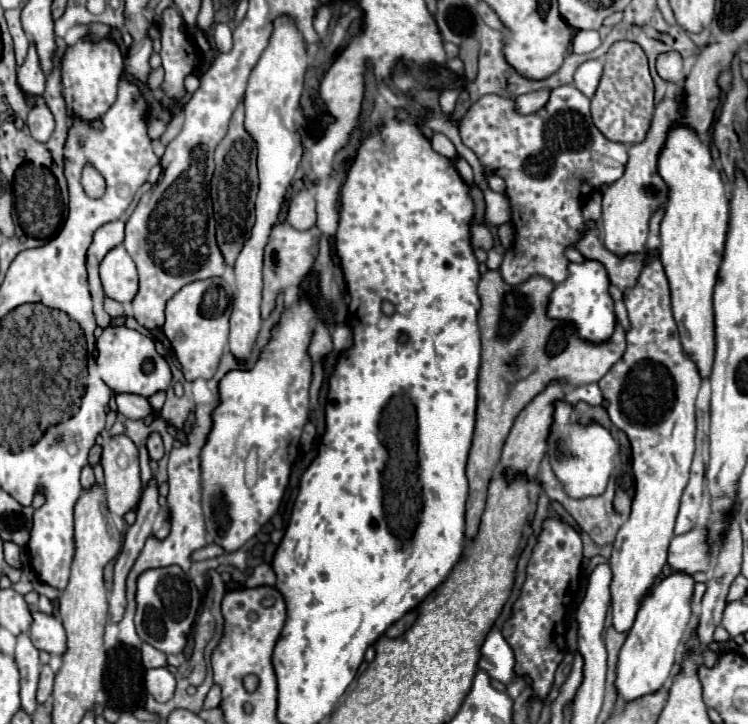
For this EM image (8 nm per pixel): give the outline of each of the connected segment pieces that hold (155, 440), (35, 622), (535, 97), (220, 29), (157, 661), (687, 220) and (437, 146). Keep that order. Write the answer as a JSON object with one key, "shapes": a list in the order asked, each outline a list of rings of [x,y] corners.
{"shapes":[[[[152,433],[146,441],[146,447],[148,447],[148,455],[150,459],[154,461],[160,461],[164,457],[164,445],[162,445],[162,437],[158,433]]],[[[32,611],[30,639],[42,651],[56,653],[56,655],[62,655],[66,651],[66,633],[62,621],[42,611]]],[[[534,91],[534,93],[526,93],[526,95],[522,95],[522,97],[516,97],[516,99],[514,99],[516,113],[522,113],[522,115],[536,113],[540,107],[546,105],[548,95],[550,95],[550,91]]],[[[218,23],[214,31],[214,41],[220,49],[220,53],[228,53],[232,49],[232,29],[226,23]]],[[[144,643],[142,645],[142,663],[146,669],[154,669],[154,667],[166,667],[166,655],[158,649],[154,649],[152,645]]],[[[678,125],[670,129],[668,141],[658,159],[658,171],[670,187],[666,215],[660,225],[660,261],[670,283],[672,313],[684,353],[696,363],[700,377],[706,379],[710,377],[714,359],[712,293],[724,257],[730,203],[726,199],[720,173],[714,167],[710,149],[688,127]]],[[[434,133],[432,139],[430,139],[430,143],[432,143],[432,149],[436,153],[440,153],[440,155],[444,155],[448,159],[456,157],[456,147],[452,145],[452,141],[444,133]]]]}

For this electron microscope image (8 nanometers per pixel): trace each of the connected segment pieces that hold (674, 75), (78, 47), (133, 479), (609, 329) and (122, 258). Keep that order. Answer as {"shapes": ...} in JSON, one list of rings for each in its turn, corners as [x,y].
{"shapes":[[[[664,53],[658,57],[656,61],[656,67],[658,67],[658,73],[662,79],[666,81],[672,81],[672,83],[680,83],[684,79],[684,73],[682,73],[682,57],[678,53]]],[[[84,35],[74,45],[66,47],[60,63],[60,75],[68,117],[92,121],[102,117],[102,113],[106,113],[114,103],[118,81],[124,77],[124,55],[114,39],[94,39],[92,35]]],[[[126,435],[110,437],[102,447],[100,465],[106,477],[106,501],[108,509],[116,515],[124,515],[130,509],[138,507],[142,495],[140,467],[138,467],[138,449],[134,441]]],[[[584,259],[582,263],[568,265],[570,277],[558,283],[550,293],[548,303],[548,317],[572,323],[578,335],[590,343],[608,341],[616,329],[616,315],[614,315],[614,299],[610,295],[610,277],[606,267],[600,261]]],[[[118,245],[110,253],[106,253],[100,263],[100,279],[106,297],[120,303],[130,303],[136,297],[138,271],[124,245]]]]}

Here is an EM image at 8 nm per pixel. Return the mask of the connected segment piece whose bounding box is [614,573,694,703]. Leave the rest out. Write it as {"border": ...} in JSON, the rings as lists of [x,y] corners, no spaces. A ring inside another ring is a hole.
{"border":[[[672,573],[652,587],[652,593],[642,599],[634,627],[628,631],[628,637],[620,649],[616,663],[616,681],[614,689],[624,703],[630,703],[642,695],[656,693],[664,681],[670,677],[678,647],[684,641],[688,623],[692,617],[690,597],[694,591],[694,581],[690,575]]]}

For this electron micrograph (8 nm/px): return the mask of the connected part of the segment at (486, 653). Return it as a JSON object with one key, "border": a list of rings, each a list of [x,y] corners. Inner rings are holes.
{"border":[[[492,627],[482,643],[478,667],[490,673],[492,679],[498,679],[504,685],[508,685],[516,677],[514,675],[514,653],[510,645],[504,641],[498,627]]]}

